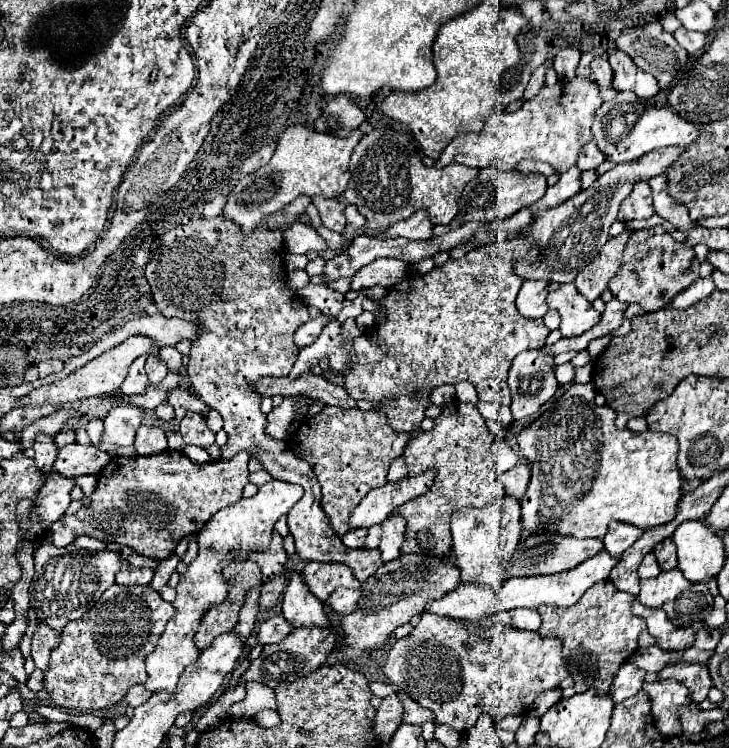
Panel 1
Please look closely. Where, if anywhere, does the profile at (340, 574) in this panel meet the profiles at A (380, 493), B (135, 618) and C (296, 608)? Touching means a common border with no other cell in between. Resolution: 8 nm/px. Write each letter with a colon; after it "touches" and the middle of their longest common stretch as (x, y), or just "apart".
A: apart
B: apart
C: touches (310, 590)

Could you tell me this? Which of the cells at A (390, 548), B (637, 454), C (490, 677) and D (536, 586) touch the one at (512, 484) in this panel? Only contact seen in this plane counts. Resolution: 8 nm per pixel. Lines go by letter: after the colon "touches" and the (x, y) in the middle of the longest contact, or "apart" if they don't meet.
A: apart
B: touches (529, 476)
C: apart
D: apart

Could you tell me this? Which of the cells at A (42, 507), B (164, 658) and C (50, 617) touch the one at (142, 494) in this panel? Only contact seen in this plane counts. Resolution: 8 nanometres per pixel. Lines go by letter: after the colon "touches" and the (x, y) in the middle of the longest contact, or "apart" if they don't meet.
A: touches (56, 520)
B: touches (216, 512)
C: touches (55, 544)

